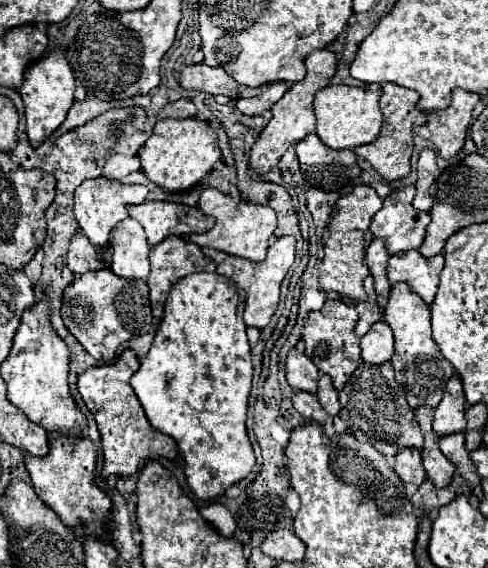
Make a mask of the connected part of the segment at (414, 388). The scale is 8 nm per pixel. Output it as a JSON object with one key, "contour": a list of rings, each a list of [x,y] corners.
{"contour":[[[396,283],[392,285],[388,305],[384,309],[384,319],[394,331],[394,341],[396,341],[396,351],[390,359],[394,373],[396,373],[396,383],[404,389],[406,401],[412,409],[430,405],[436,407],[442,399],[444,387],[448,379],[456,373],[454,365],[444,359],[438,351],[438,345],[432,339],[430,331],[430,307],[406,285],[406,283]]]}

